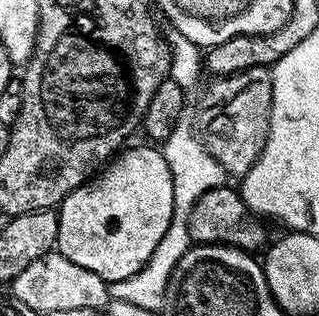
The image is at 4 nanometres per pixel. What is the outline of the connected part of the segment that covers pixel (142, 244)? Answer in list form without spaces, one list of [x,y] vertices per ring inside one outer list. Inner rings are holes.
[[[125,153],[117,162],[106,164],[73,196],[72,201],[64,206],[60,218],[56,244],[60,256],[71,259],[71,263],[79,263],[79,267],[87,267],[87,271],[95,271],[95,275],[114,287],[134,285],[149,273],[163,247],[163,239],[167,239],[179,217],[179,198],[171,183],[171,175],[167,175],[165,162],[153,157],[145,153]]]

